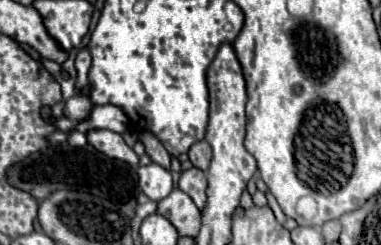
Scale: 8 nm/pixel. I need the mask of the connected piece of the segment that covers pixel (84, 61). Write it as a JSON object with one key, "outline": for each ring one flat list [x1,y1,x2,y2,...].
{"outline":[[83,48,75,59,75,68,78,78,76,79,76,87,82,90,88,84,88,73,91,67,92,57,88,48]]}

